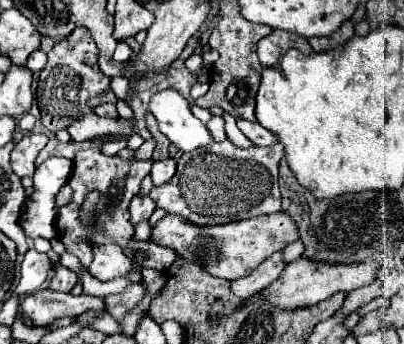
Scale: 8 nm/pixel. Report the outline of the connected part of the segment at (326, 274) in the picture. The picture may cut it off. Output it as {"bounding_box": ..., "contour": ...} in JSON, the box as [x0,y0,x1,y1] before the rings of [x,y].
{"bounding_box":[260,258,378,310],"contour":[[[298,258],[292,264],[288,264],[278,280],[274,280],[266,290],[260,294],[270,300],[280,310],[294,310],[294,308],[308,308],[314,306],[326,298],[330,298],[336,292],[352,292],[356,288],[362,288],[366,284],[372,284],[374,276],[378,272],[378,260],[368,260],[362,264],[316,264],[306,258]]]}

